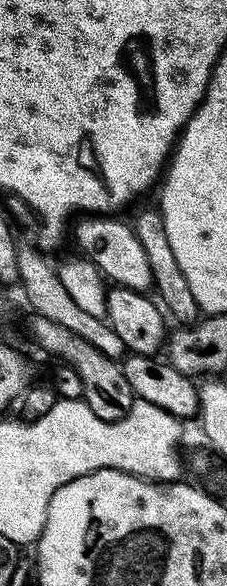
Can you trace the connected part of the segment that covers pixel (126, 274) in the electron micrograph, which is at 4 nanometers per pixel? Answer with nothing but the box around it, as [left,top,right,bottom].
[74,216,154,293]

